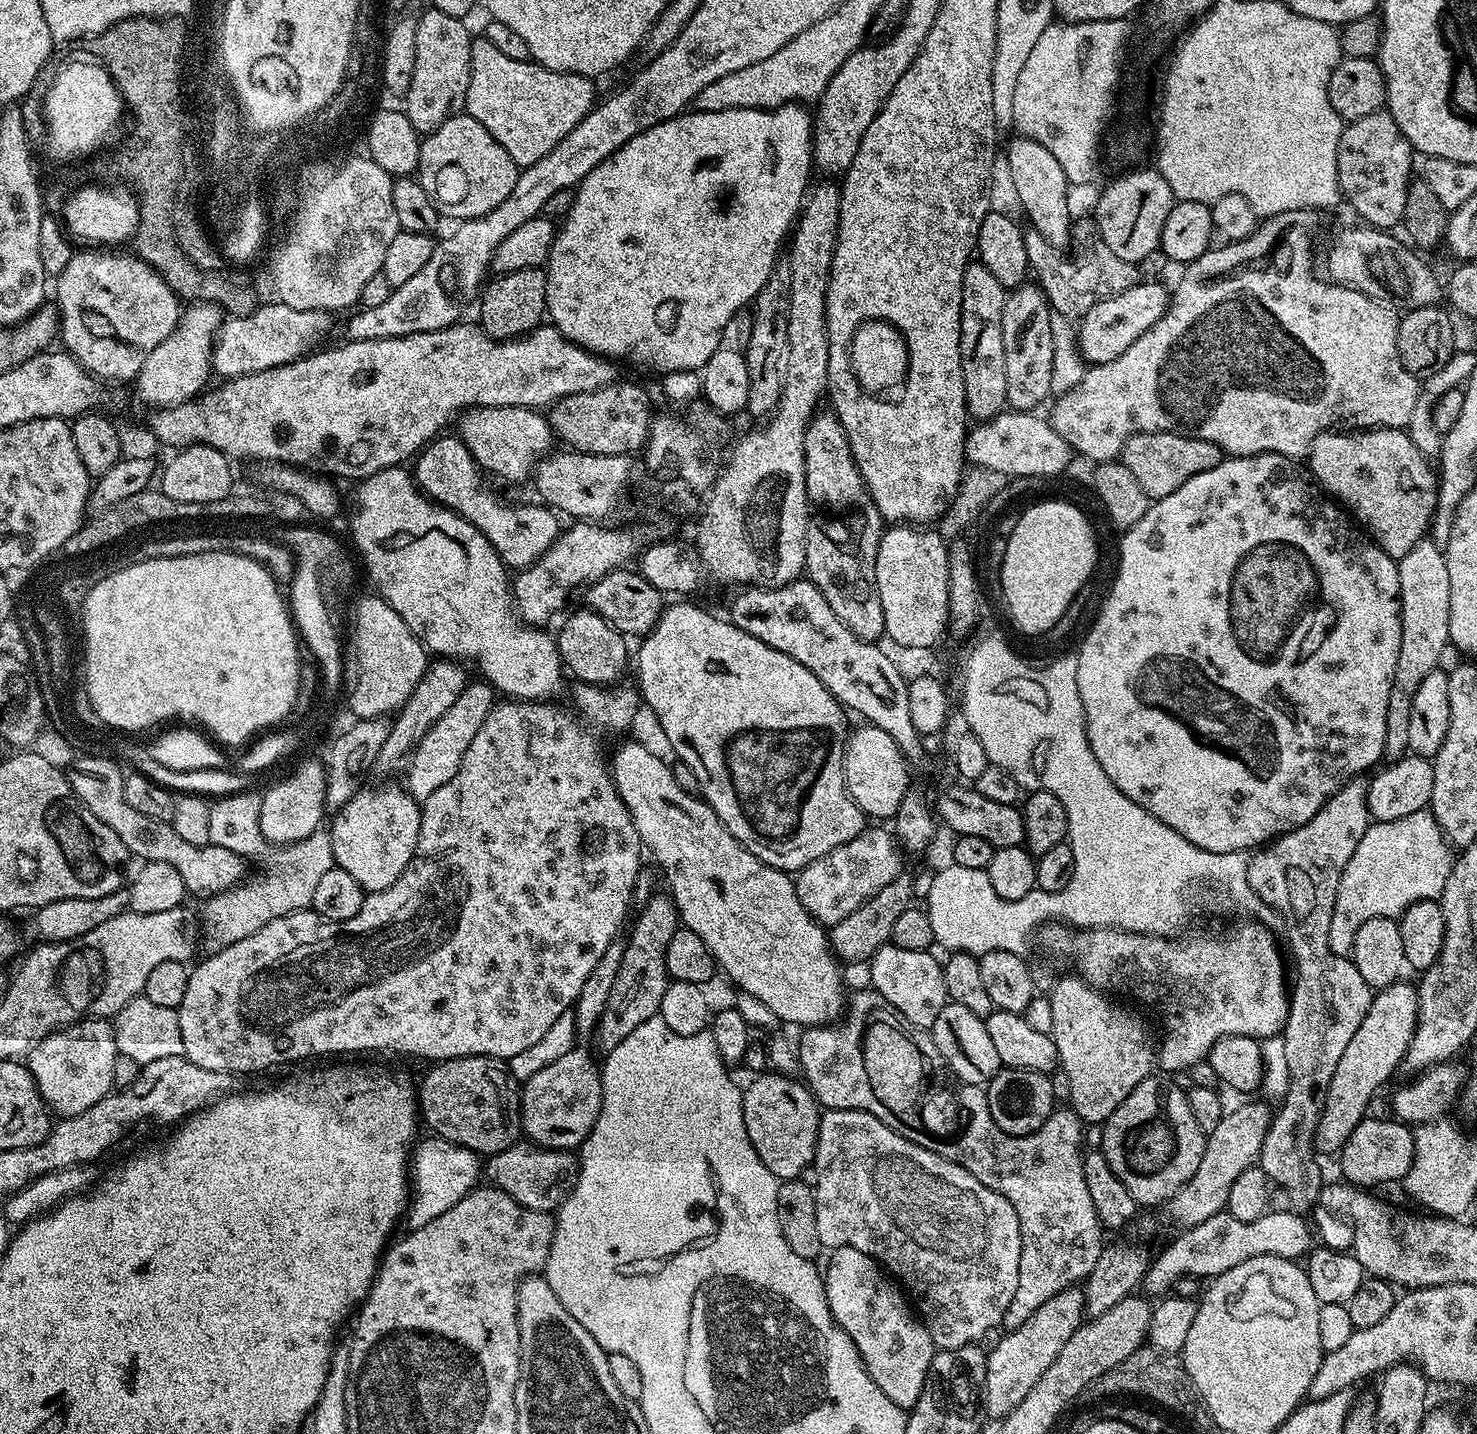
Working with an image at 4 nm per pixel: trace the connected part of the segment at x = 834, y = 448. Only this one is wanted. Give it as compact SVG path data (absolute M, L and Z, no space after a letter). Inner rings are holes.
M817 411L808 424L804 439L804 461L806 462L806 490L808 491L808 529L806 530L806 558L804 572L818 590L834 614L858 638L879 641L884 636L886 617L882 615L882 598L878 598L876 585L876 555L880 538L886 531L886 521L878 506L874 506L872 495L860 476L856 460L852 456L846 432L835 411Z

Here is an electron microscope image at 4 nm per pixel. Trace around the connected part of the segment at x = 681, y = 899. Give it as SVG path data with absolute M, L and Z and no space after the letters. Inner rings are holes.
M629 739L627 741L628 744L624 744L620 749L617 750L616 753L611 753L610 756L610 771L612 774L612 779L616 782L616 789L618 790L618 794L622 798L622 802L626 806L626 810L632 815L632 821L634 822L634 830L638 830L638 838L640 839L641 845L645 849L648 848L652 851L652 856L654 859L660 863L659 871L662 873L664 871L664 876L668 879L668 888L667 891L670 893L672 897L673 904L676 905L676 911L678 913L678 920L683 927L689 928L690 930L694 930L694 934L698 934L698 938L702 938L702 942L706 942L706 946L711 950L712 957L716 959L717 965L722 969L723 975L724 972L729 976L730 979L733 980L737 985L735 986L739 991L745 992L746 994L754 994L754 998L759 998L760 1001L766 1002L766 1006L770 1006L770 1010L774 1010L774 1014L778 1014L778 1018L785 1024L800 1024L799 1026L803 1026L804 1028L814 1028L821 1024L831 1024L833 1022L839 1021L841 1019L842 1013L846 1008L846 992L844 996L844 976L840 973L840 968L842 969L841 961L838 959L835 952L832 951L832 946L830 943L829 933L826 931L825 925L818 923L814 919L811 914L806 910L806 906L802 904L802 898L798 898L798 890L796 889L795 879L789 873L780 872L777 868L772 868L766 862L762 862L758 859L754 854L750 854L750 850L746 850L746 846L742 846L738 842L738 838L734 838L734 834L730 834L730 830L726 830L726 826L723 822L718 818L718 814L714 814L714 810L711 808L706 801L701 798L699 795L693 794L691 792L687 792L686 790L682 790L682 786L678 786L678 782L674 778L674 774L672 773L671 767L667 766L665 763L661 761L657 756L650 754L649 751L645 749L645 747L640 746L636 740Z

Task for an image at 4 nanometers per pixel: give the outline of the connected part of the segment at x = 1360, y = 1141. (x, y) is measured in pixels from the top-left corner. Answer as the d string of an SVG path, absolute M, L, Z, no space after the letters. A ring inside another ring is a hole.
M1365 1118L1354 1126L1350 1138L1340 1148L1340 1172L1345 1181L1361 1189L1375 1189L1375 1184L1403 1181L1414 1162L1414 1132L1409 1125L1395 1119L1371 1120Z

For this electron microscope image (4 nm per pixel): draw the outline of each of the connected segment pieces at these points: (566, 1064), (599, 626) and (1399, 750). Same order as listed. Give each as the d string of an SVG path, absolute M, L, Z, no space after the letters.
M577 1046L570 1050L570 1054L558 1058L558 1062L550 1062L546 1070L538 1070L534 1078L524 1080L519 1093L520 1126L523 1135L533 1145L541 1148L576 1150L594 1130L594 1122L598 1122L598 1114L602 1110L602 1068L597 1061L596 1064L592 1061L591 1054L583 1046Z
M583 610L584 612L576 612L564 625L560 628L560 633L555 633L556 649L560 651L560 658L563 667L569 673L572 672L577 677L577 681L586 684L598 684L601 686L612 686L624 676L624 671L630 668L630 648L628 652L629 641L615 628L610 626L610 622L606 622L606 618L602 618L598 613L591 610Z
M1431 538L1418 541L1410 554L1398 561L1398 582L1402 646L1398 646L1394 682L1390 682L1390 698L1386 701L1384 760L1388 762L1409 755L1410 710L1414 707L1414 694L1418 694L1418 686L1422 686L1426 674L1440 668L1442 650L1450 646L1450 574L1446 571L1444 550L1438 549Z

